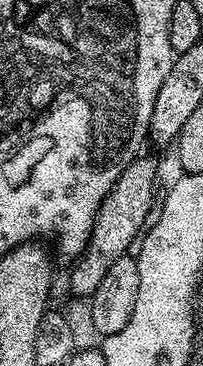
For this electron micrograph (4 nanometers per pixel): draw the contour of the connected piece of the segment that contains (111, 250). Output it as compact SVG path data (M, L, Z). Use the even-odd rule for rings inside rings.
M144 158L132 160L123 170L123 174L119 174L115 186L99 206L91 230L91 238L87 242L85 251L72 261L73 269L69 272L69 288L75 295L85 296L84 298L92 297L93 291L103 280L103 274L107 274L107 270L134 247L135 241L142 235L154 211L153 191L156 188L157 164L153 160L144 160ZM149 211L151 211L150 216ZM133 239L135 239L134 244Z

